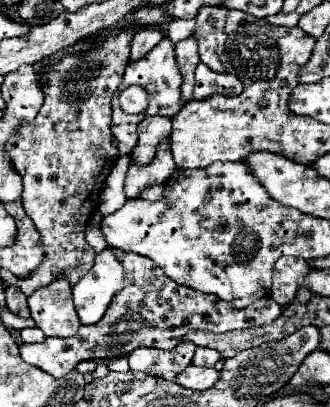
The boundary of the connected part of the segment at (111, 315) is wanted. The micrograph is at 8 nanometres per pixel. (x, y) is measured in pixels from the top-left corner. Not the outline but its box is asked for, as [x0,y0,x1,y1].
[19,251,281,377]

